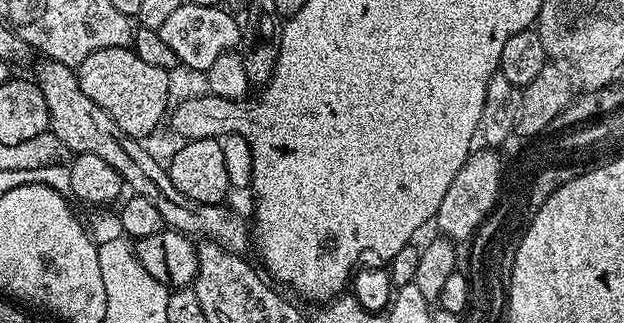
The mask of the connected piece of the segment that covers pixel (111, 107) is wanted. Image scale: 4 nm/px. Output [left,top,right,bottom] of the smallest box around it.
[78,47,170,137]

